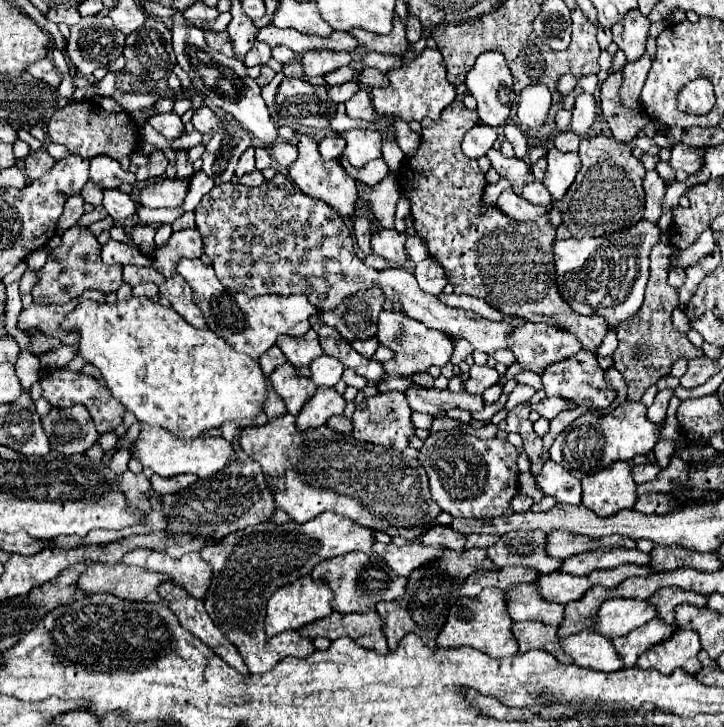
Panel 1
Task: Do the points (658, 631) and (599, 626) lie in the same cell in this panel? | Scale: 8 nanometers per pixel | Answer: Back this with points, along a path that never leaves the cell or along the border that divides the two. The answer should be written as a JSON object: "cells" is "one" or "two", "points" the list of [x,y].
{"cells":"two","points":[[612,641],[616,637],[627,635],[627,632],[640,628],[643,624],[657,617]]}

